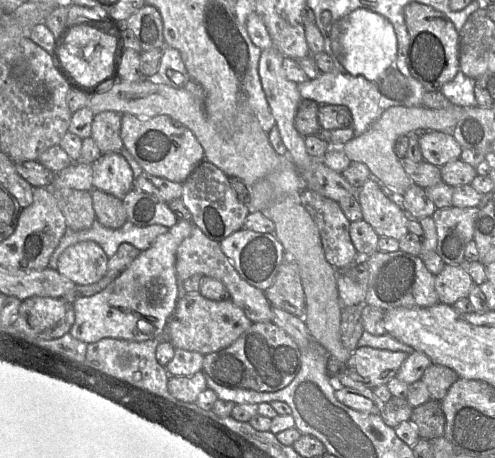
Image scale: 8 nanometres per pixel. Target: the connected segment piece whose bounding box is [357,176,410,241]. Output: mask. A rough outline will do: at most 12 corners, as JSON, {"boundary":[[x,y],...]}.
{"boundary":[[370,177],[357,192],[363,220],[400,241],[410,217]]}

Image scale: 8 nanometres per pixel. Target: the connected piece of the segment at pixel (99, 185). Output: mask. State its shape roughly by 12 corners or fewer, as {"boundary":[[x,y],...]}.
{"boundary":[[121,153],[91,166],[94,189],[123,199],[134,188]]}

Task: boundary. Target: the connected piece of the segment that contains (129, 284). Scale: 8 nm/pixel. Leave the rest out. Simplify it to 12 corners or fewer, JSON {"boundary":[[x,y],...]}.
{"boundary":[[178,221],[102,291],[77,298],[69,333],[163,339],[178,302]]}

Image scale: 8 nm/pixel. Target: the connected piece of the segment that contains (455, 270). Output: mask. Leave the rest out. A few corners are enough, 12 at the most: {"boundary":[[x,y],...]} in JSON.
{"boundary":[[459,265],[435,276],[439,302],[451,306],[468,298],[473,285]]}

